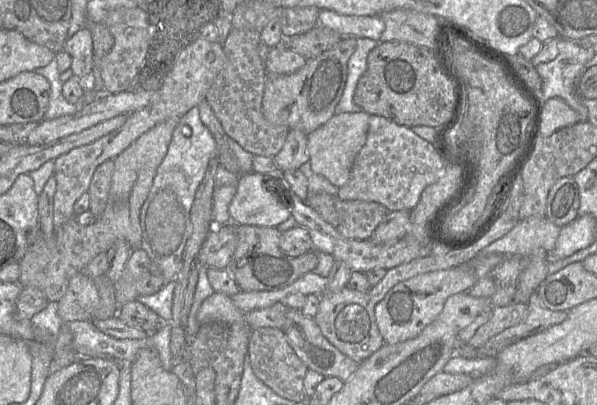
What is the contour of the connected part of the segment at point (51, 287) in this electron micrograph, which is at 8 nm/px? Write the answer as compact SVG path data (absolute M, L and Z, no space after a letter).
M171 118L171 119L168 119L166 121L163 121L161 123L157 124L155 127L153 127L152 129L150 129L149 131L147 131L146 133L141 135L139 138L137 138L130 146L128 146L121 154L119 154L113 160L114 170L113 170L113 174L112 174L111 187L109 190L107 203L106 203L106 206L105 206L103 213L100 215L100 217L96 218L96 220L92 224L87 225L87 226L82 226L79 223L77 223L75 218L71 218L70 220L68 220L65 224L63 224L58 229L54 229L53 238L47 238L46 239L44 237L44 234L42 233L42 231L40 230L40 228L38 226L38 217L37 217L37 226L35 226L29 234L27 250L26 250L25 255L23 256L22 260L19 263L20 278L19 278L18 283L22 288L24 288L24 287L36 287L36 288L40 289L45 294L45 296L49 302L58 302L64 296L70 279L76 273L84 271L84 269L86 268L88 263L95 256L97 256L98 254L100 254L102 252L106 252L115 243L115 241L124 240L132 248L137 248L140 246L141 238L142 238L142 231L141 231L141 227L140 227L140 211L141 211L142 206L143 206L143 203L145 202L145 200L147 199L147 197L149 195L149 192L150 192L151 186L153 184L153 179L156 175L157 169L158 169L159 165L161 164L161 162L163 161L163 159L167 153L169 143L172 139L173 130L175 129L177 124L179 123L179 120L180 120L179 118Z

